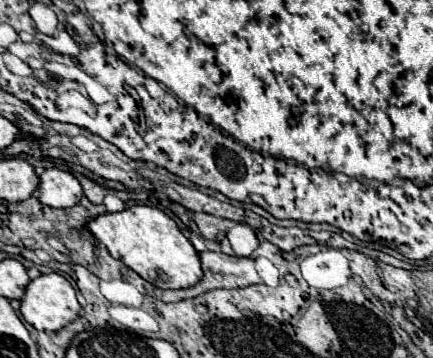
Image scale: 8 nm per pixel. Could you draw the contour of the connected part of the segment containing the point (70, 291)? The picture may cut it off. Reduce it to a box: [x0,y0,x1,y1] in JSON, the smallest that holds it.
[21,273,81,333]

